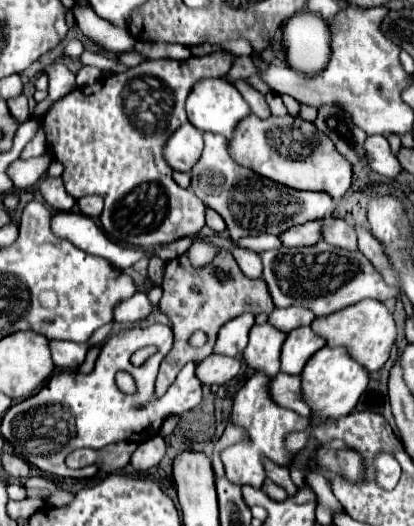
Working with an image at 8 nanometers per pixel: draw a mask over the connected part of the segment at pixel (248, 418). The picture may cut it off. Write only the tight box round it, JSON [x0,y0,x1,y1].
[222,372,308,488]

